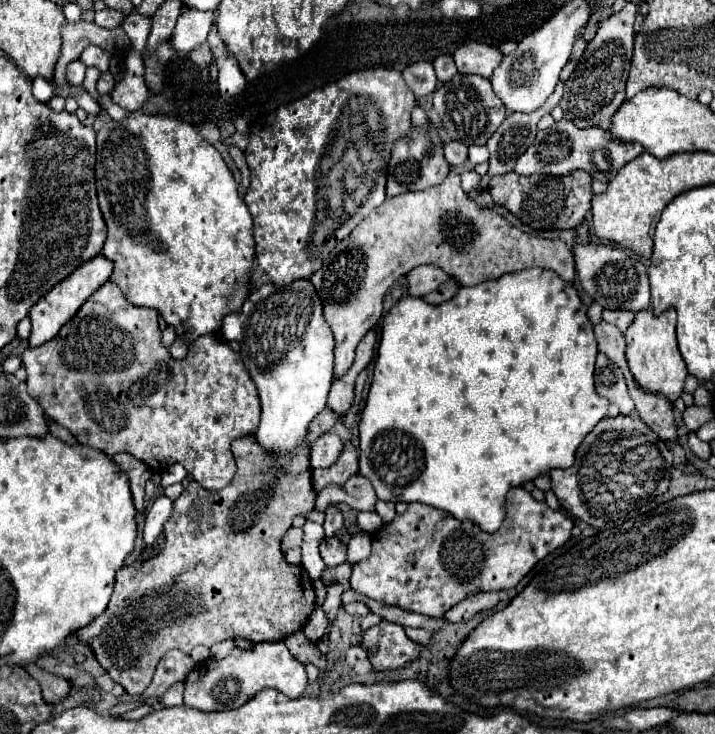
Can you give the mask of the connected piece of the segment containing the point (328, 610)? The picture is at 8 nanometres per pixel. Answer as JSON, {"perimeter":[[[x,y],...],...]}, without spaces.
{"perimeter":[[[332,584],[327,589],[327,592],[327,597],[322,605],[322,609],[327,614],[329,626],[331,626],[334,624],[336,614],[341,607],[341,595],[343,593],[343,589],[338,584]]]}

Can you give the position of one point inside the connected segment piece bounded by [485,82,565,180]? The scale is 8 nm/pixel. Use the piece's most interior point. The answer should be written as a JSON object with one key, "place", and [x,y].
{"place":[507,144]}

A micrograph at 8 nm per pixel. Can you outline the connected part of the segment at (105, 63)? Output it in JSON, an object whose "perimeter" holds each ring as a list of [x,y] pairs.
{"perimeter":[[[89,46],[89,48],[85,48],[85,50],[81,52],[79,60],[81,60],[85,66],[95,66],[95,68],[99,68],[101,72],[105,72],[105,70],[109,68],[111,54],[105,52],[105,50],[99,48],[99,46]]]}

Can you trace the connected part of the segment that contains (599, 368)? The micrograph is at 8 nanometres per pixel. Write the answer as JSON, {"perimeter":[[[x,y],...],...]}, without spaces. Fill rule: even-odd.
{"perimeter":[[[603,354],[597,356],[595,364],[595,390],[601,398],[607,398],[611,404],[619,406],[621,414],[633,414],[635,406],[627,394],[627,384],[623,380],[623,374]]]}

